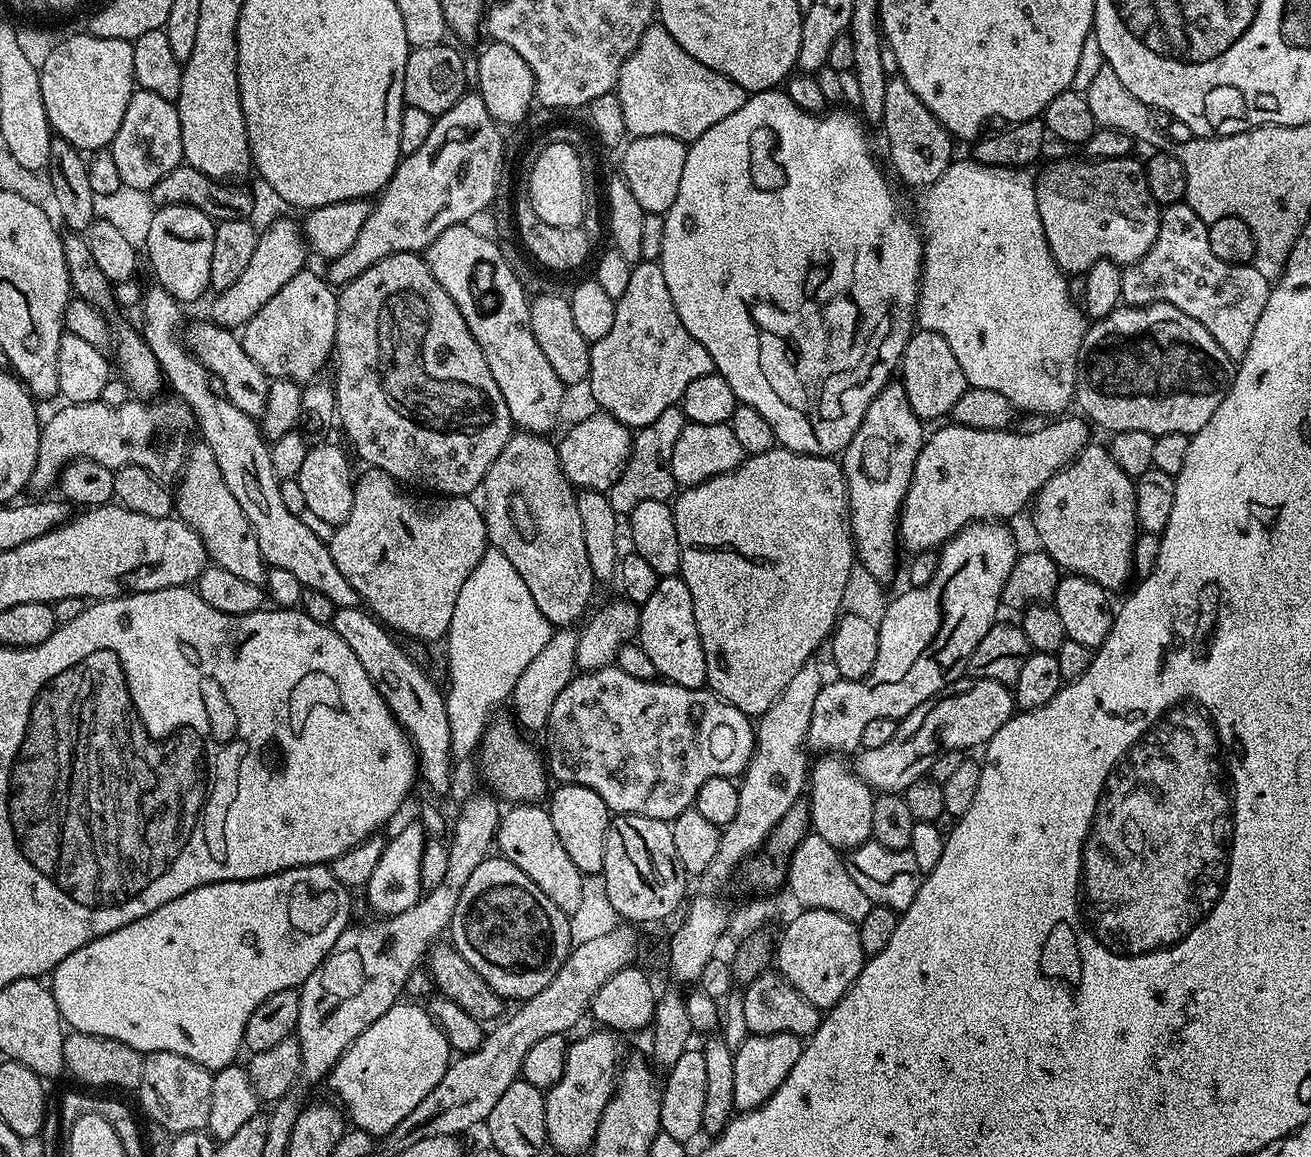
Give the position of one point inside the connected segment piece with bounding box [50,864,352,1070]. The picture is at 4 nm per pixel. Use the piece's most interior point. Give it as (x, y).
(185, 979)

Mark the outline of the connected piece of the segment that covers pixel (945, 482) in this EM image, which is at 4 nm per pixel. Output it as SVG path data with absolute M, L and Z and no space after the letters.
M1079 415L1068 416L1063 418L1053 419L1045 428L1036 428L1033 432L1012 432L1013 430L1005 430L999 432L998 430L974 430L967 428L955 422L948 422L945 428L940 428L936 433L929 435L925 439L922 450L918 454L918 462L914 462L914 474L912 481L908 487L908 493L904 499L904 504L900 508L900 522L898 525L898 540L908 554L915 554L925 550L939 549L949 538L956 532L960 532L967 524L975 524L977 522L1008 522L1011 521L1011 516L1016 516L1020 511L1029 505L1029 502L1035 497L1036 493L1040 491L1040 487L1048 481L1055 472L1061 472L1066 465L1071 464L1072 459L1077 456L1084 448L1088 447L1090 437L1088 437L1088 428L1090 424L1087 419L1081 418Z

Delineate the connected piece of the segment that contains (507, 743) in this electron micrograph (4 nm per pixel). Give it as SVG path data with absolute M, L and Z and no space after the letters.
M497 717L486 727L481 745L478 749L480 756L480 768L486 778L491 791L501 799L508 799L509 803L531 804L539 803L544 794L547 795L550 785L547 767L543 757L522 738L523 733L519 727L509 718Z

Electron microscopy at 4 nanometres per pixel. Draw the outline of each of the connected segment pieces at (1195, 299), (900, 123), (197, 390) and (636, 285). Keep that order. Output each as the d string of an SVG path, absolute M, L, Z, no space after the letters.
M1187 202L1163 205L1158 226L1158 238L1154 238L1154 246L1146 250L1146 254L1138 262L1127 265L1122 271L1122 290L1120 299L1125 305L1134 308L1145 308L1148 304L1169 304L1178 306L1182 314L1190 314L1194 322L1202 322L1210 334L1214 334L1214 342L1226 350L1233 362L1239 362L1250 350L1250 338L1254 334L1254 326L1258 326L1258 318L1262 318L1262 310L1266 310L1266 302L1272 289L1270 281L1262 278L1252 264L1227 264L1210 250L1209 221L1198 218Z
M898 74L893 75L886 86L886 106L882 129L888 135L888 156L892 159L892 168L908 184L913 184L916 190L923 190L933 184L948 167L954 163L952 144L954 137L947 132L926 110L926 102L906 86L906 82Z
M153 283L151 287L144 288L143 338L150 350L154 350L154 358L158 358L167 387L172 387L176 391L173 393L190 406L199 435L204 435L201 436L203 443L210 446L210 454L214 454L218 470L222 470L222 478L226 478L226 487L230 494L234 494L238 506L242 506L246 518L250 518L254 534L258 534L258 550L262 550L265 565L294 574L303 588L326 594L326 598L330 598L337 608L361 607L358 590L354 590L354 586L346 582L342 570L334 566L331 547L320 541L311 523L303 524L303 519L290 514L290 509L283 504L281 479L276 475L274 462L270 462L270 444L261 425L238 410L238 406L231 404L227 396L212 388L213 377L184 343L180 331L185 327L186 319L180 301L174 299L161 284Z
M644 260L633 267L626 294L622 294L622 298L616 302L614 326L610 326L610 334L595 340L591 350L586 388L592 391L601 413L613 416L629 430L639 430L646 423L644 395L658 395L660 388L675 382L679 368L686 367L688 363L696 364L700 356L702 360L708 355L706 346L702 346L702 342L698 342L698 338L694 338L694 334L682 326L682 318L678 318L678 310L674 310L674 298L670 298L670 290L666 286L666 277L655 260Z

